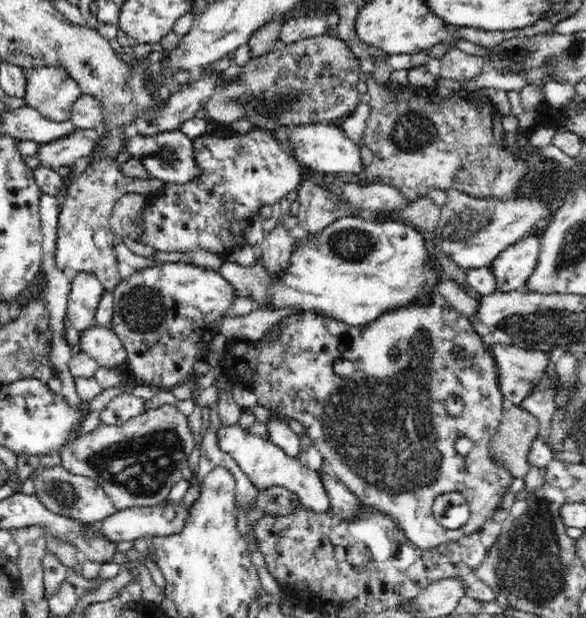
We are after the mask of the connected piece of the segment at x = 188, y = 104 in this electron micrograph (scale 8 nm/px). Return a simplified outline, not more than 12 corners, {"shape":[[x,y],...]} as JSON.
{"shape":[[223,72],[182,85],[164,109],[137,119],[143,137],[176,131],[196,117]]}

